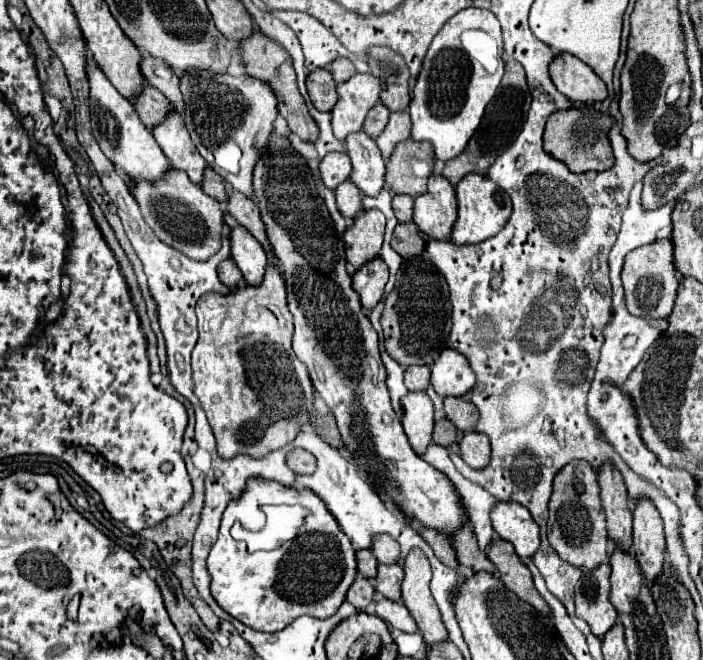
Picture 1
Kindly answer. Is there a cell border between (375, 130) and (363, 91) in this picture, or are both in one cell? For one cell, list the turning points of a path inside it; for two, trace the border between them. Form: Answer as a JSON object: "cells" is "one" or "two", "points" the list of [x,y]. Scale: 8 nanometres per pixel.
{"cells":"two","points":[[363,130],[365,118],[367,117],[367,114],[370,112],[370,109],[372,109],[372,107],[374,107],[376,103],[380,102]]}

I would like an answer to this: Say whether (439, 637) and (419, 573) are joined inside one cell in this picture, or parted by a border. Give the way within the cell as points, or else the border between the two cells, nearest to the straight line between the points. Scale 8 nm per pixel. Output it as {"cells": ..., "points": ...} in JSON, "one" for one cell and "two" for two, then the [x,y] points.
{"cells":"one","points":[[422,606]]}

